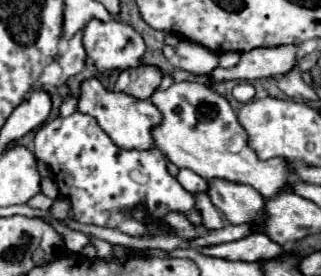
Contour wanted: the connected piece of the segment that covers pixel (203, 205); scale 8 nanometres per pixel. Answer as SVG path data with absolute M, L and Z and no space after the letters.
M194 193L196 199L196 211L202 215L202 225L206 229L222 229L224 227L224 219L222 213L212 205L212 201L208 201L206 193Z

